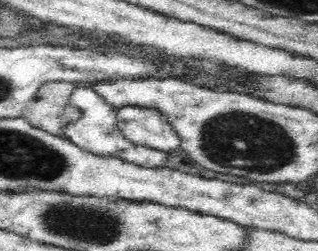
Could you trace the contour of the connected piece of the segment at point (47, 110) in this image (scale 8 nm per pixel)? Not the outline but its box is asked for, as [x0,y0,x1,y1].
[22,82,81,137]

